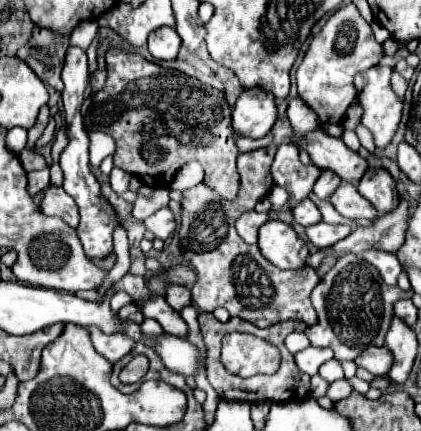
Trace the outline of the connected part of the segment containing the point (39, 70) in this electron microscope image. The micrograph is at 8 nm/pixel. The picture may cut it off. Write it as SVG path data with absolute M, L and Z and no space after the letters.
M35 25L31 39L17 51L17 57L23 59L45 85L63 91L61 69L65 63L67 49L69 49L69 35Z

